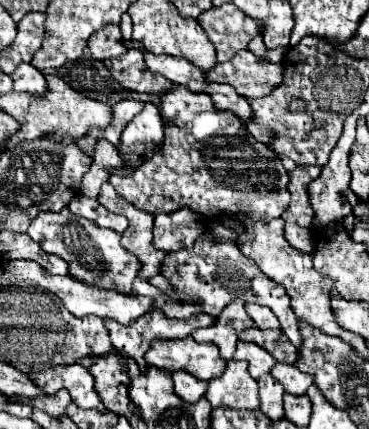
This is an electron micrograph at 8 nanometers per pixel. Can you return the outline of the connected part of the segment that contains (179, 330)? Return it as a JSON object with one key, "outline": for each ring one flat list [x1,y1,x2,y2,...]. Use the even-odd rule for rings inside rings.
{"outline":[[149,312,149,316,141,316,141,320,135,320,129,324,129,328,117,324,115,320,105,320,105,326,111,334,115,350,127,358,133,358,137,364,141,364,141,368,145,368,145,352,153,346,155,340,181,340,197,328,207,328,213,324,213,320,215,318,207,314,199,314,187,320,165,320,161,312]]}

